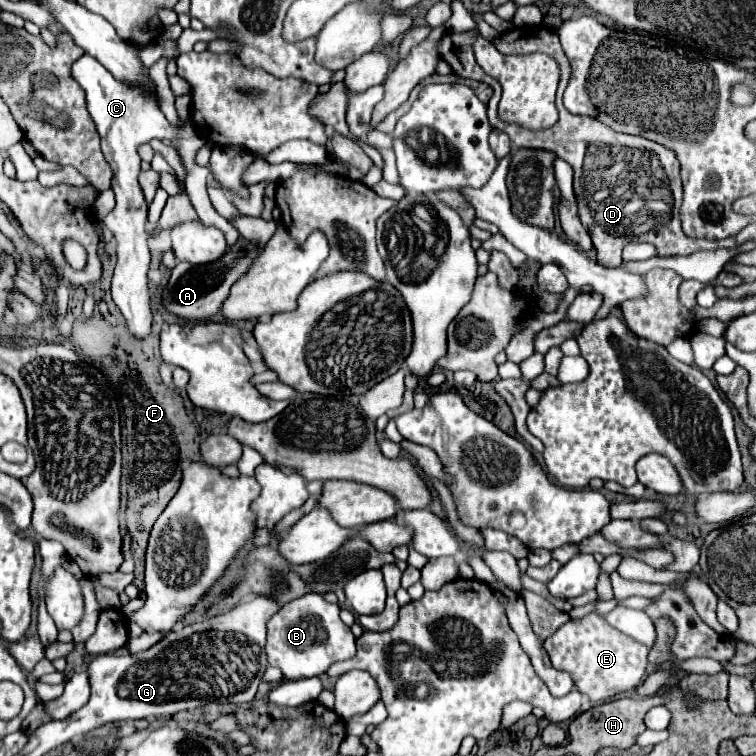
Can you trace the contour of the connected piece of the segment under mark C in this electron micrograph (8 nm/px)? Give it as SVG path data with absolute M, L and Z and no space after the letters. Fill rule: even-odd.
M84 53L78 61L74 61L72 77L86 91L88 111L90 111L90 115L96 123L96 129L102 137L102 153L114 171L112 189L116 193L116 207L104 219L104 225L112 231L112 235L118 243L118 263L116 263L114 277L112 277L112 299L118 305L118 309L122 311L122 315L126 317L130 331L136 337L144 339L150 333L152 309L150 309L148 275L146 275L148 265L150 265L148 233L146 233L146 209L148 207L146 207L146 201L144 201L144 195L142 195L142 189L138 183L138 173L140 173L140 157L136 153L138 145L148 143L150 139L172 141L172 145L176 147L176 151L182 159L182 165L186 169L186 179L188 181L192 179L192 183L186 183L186 193L188 193L200 221L204 225L218 227L224 233L228 247L232 247L236 241L240 241L240 233L224 217L220 217L216 213L216 209L212 207L212 203L208 199L206 179L208 179L210 169L200 167L194 161L196 151L206 143L206 139L200 137L200 133L196 131L196 127L190 121L180 127L172 127L172 123L168 123L168 119L164 117L164 113L160 111L160 107L154 99L144 97L140 89L134 89L134 87L114 79L112 73L100 61L92 59L88 53Z

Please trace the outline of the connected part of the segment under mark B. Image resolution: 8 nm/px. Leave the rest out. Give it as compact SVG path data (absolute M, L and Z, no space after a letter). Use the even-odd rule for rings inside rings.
M318 593L302 595L280 607L268 621L266 655L272 667L278 667L288 681L308 679L324 675L324 671L336 663L354 657L356 639L348 625L340 619L340 607L328 603Z

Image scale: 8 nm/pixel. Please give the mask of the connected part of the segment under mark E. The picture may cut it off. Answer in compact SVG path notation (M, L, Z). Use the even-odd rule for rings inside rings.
M590 613L584 619L570 619L544 641L544 647L554 669L570 673L576 689L594 703L604 703L618 693L636 689L648 667L648 647L610 627L598 613Z

